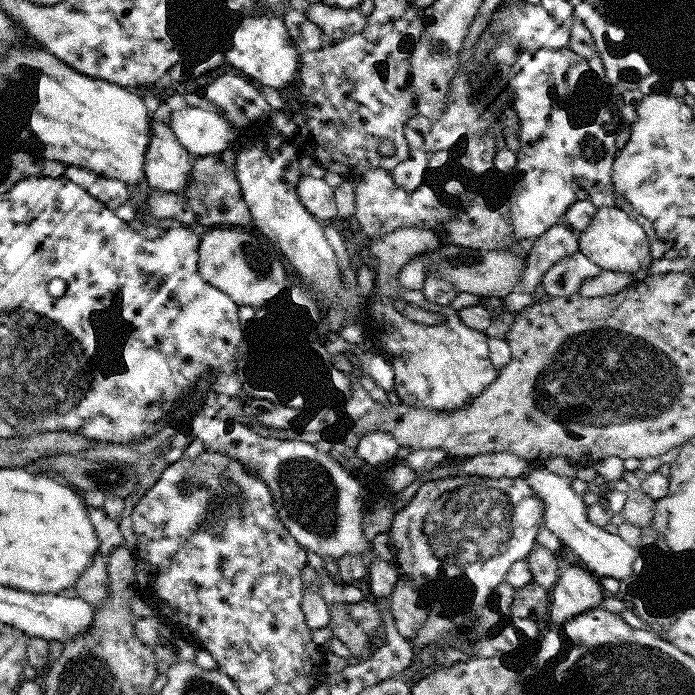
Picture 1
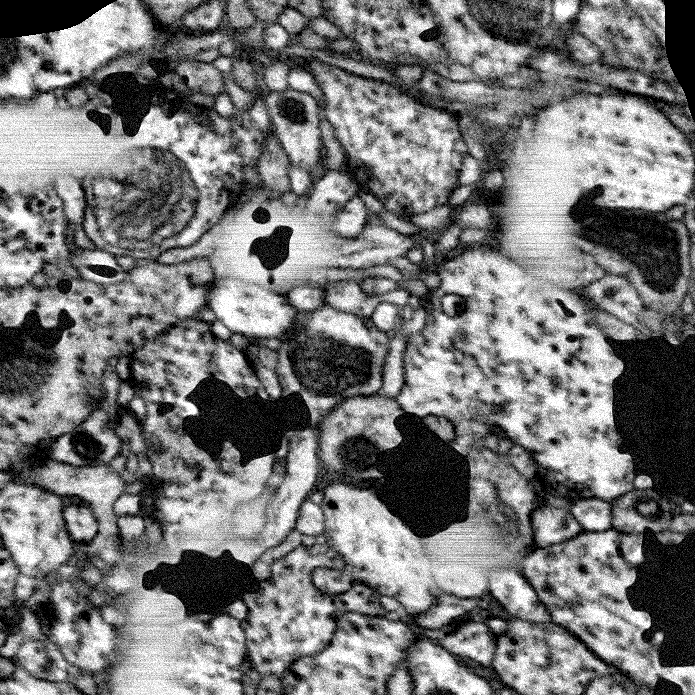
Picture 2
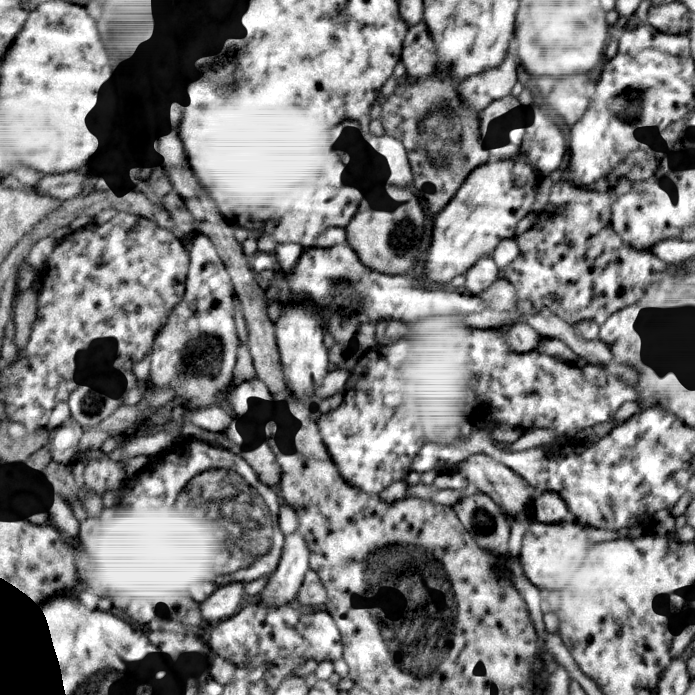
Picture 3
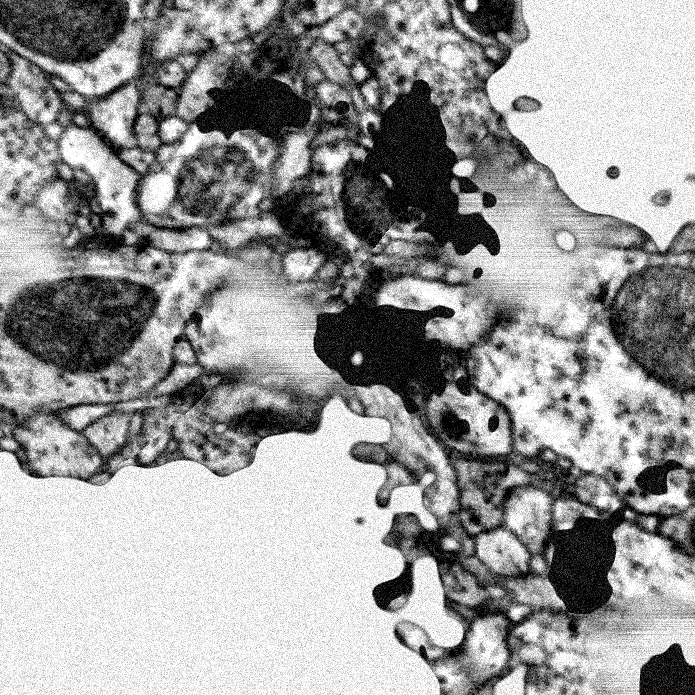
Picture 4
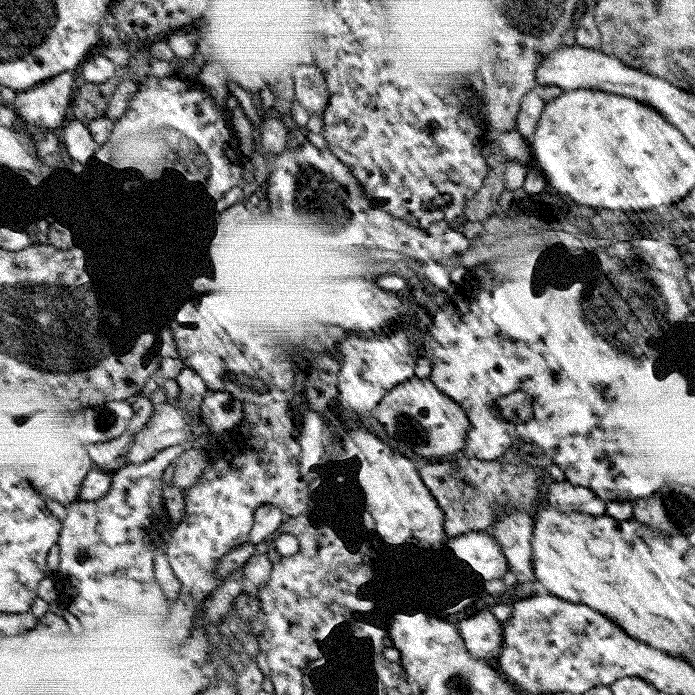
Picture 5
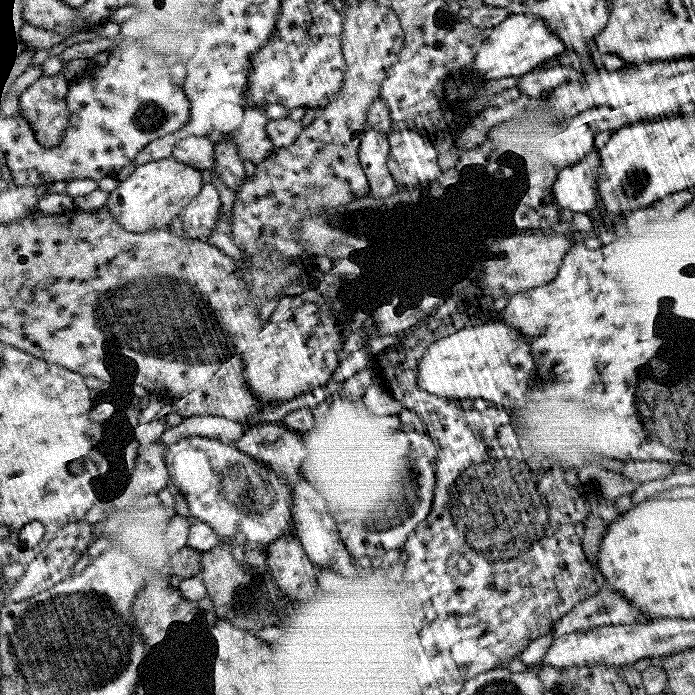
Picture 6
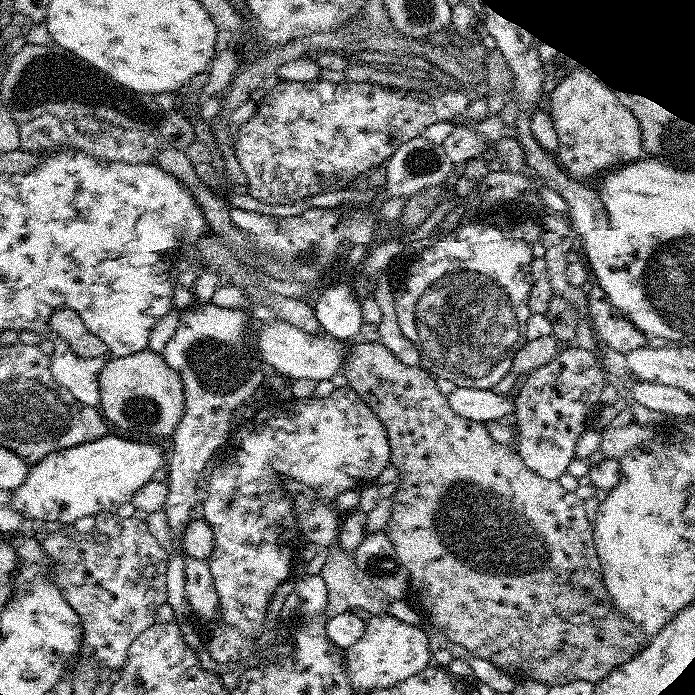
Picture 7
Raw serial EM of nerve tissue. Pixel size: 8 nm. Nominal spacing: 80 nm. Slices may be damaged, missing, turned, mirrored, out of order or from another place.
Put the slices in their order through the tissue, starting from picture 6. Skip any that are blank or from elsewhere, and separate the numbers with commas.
6, 4, 1, 5, 3, 7, 2

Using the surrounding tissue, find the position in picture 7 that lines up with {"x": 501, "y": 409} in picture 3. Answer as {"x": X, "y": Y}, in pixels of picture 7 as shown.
{"x": 272, "y": 554}

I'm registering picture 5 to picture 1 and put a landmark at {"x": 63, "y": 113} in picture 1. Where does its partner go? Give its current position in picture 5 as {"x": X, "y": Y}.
{"x": 611, "y": 566}

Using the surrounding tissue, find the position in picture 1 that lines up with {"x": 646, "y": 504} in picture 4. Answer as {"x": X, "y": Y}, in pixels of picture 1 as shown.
{"x": 58, "y": 185}

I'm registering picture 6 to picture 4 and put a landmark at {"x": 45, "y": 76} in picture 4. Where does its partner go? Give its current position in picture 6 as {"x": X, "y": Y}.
{"x": 66, "y": 571}

